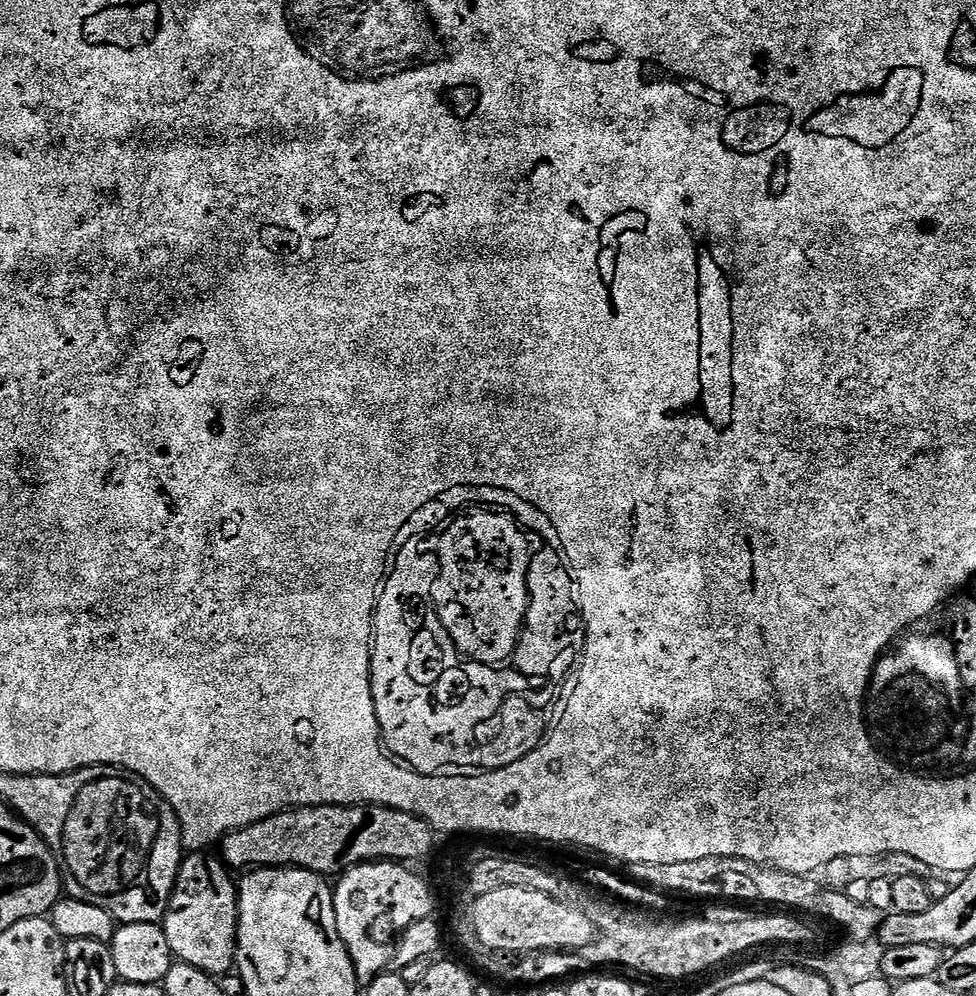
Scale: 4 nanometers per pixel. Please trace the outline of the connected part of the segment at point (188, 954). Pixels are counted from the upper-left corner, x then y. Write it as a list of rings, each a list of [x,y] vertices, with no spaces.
[[[188,852],[181,859],[162,927],[172,955],[179,963],[198,966],[206,974],[223,978],[233,971],[236,963],[238,884],[223,859],[208,855],[212,854]]]

